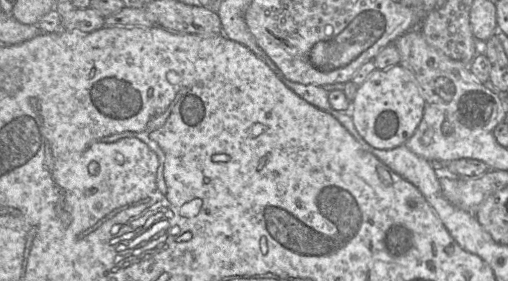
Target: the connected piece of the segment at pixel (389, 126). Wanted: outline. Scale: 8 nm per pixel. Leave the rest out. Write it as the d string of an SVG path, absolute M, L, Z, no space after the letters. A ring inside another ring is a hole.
M401 64L375 69L358 86L350 115L360 136L372 147L392 149L403 145L422 120L426 101L412 73Z

